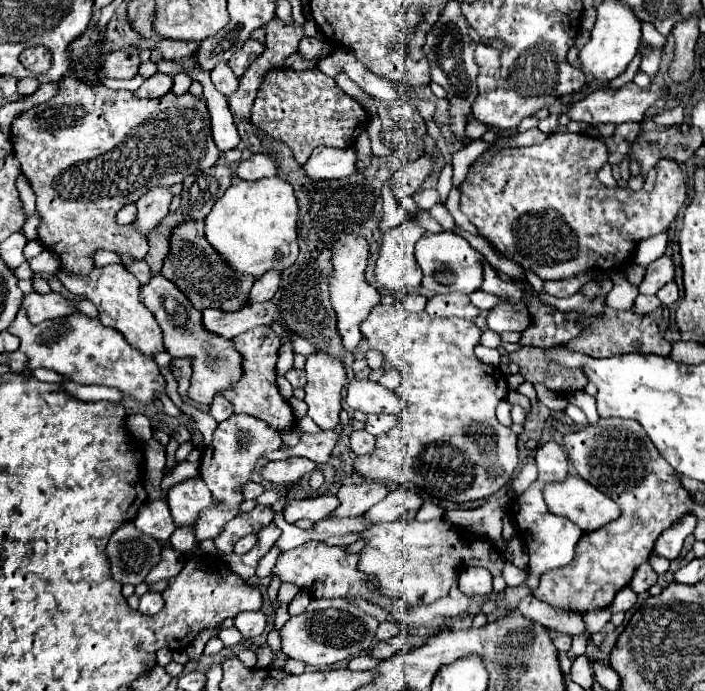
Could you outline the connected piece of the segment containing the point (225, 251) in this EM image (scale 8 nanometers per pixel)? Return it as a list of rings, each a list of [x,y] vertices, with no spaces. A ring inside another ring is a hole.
[[[279,177],[261,179],[261,181],[237,181],[233,183],[225,195],[217,201],[211,213],[205,219],[205,237],[215,247],[215,251],[237,271],[237,273],[251,273],[259,279],[269,269],[283,271],[295,263],[299,255],[297,245],[297,219],[299,207],[297,197],[293,195],[293,187]]]

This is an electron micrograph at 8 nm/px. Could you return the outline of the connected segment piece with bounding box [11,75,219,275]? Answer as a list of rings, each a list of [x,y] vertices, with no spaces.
[[[65,75],[65,79],[59,81],[59,91],[53,99],[49,99],[47,103],[41,103],[41,105],[35,105],[27,111],[23,111],[19,117],[13,119],[11,123],[11,141],[13,141],[13,155],[21,161],[21,171],[23,175],[29,179],[31,183],[31,189],[35,191],[37,195],[37,209],[41,213],[41,225],[39,225],[39,239],[45,243],[47,249],[51,249],[55,255],[59,255],[63,259],[63,269],[69,271],[69,273],[77,273],[77,275],[85,275],[85,271],[91,271],[93,269],[93,263],[91,263],[91,255],[97,251],[97,249],[107,249],[107,251],[113,251],[113,253],[127,253],[127,255],[133,255],[135,259],[143,259],[149,245],[147,239],[139,233],[138,228],[120,228],[115,221],[115,215],[121,207],[125,207],[127,203],[133,203],[137,201],[145,191],[153,189],[153,187],[159,187],[159,185],[175,185],[175,183],[181,183],[185,179],[185,175],[191,175],[193,171],[201,171],[201,169],[207,169],[207,167],[213,167],[219,159],[219,149],[215,147],[215,141],[213,141],[213,133],[211,133],[211,119],[207,121],[207,101],[203,97],[195,97],[191,93],[185,93],[185,95],[175,95],[175,93],[167,93],[159,99],[141,99],[137,97],[133,91],[113,91],[113,89],[107,89],[107,87],[89,87],[85,85],[83,81],[75,79],[73,75]]]

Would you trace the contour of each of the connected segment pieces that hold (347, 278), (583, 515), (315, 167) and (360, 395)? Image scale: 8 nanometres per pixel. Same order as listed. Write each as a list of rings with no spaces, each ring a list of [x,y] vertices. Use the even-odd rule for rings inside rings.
[[[335,235],[331,243],[331,263],[333,263],[333,273],[329,277],[329,293],[331,293],[331,303],[337,313],[337,329],[343,337],[343,345],[347,351],[353,351],[359,341],[363,339],[359,325],[363,319],[369,315],[373,305],[381,301],[379,291],[365,279],[365,269],[369,265],[371,249],[367,239],[361,239],[359,235]]]
[[[569,477],[569,479],[563,479],[561,483],[549,483],[549,487],[545,487],[543,493],[545,493],[545,503],[549,511],[553,511],[553,515],[571,519],[573,523],[577,523],[577,527],[581,527],[581,531],[595,531],[619,517],[617,503],[607,495],[603,495],[599,489],[593,489],[593,485],[589,485],[581,477]]]
[[[317,147],[311,159],[303,165],[303,169],[311,179],[343,179],[357,171],[355,165],[357,151],[353,147],[347,149]]]
[[[353,379],[347,387],[347,405],[351,409],[363,411],[363,413],[393,413],[399,415],[405,411],[405,403],[401,397],[385,389],[383,385],[371,381],[371,379]]]

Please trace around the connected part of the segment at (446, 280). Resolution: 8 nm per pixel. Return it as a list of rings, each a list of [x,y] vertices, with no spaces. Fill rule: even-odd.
[[[443,231],[443,233],[429,233],[421,237],[415,245],[415,259],[423,269],[423,283],[421,287],[429,293],[473,293],[483,283],[483,257],[475,251],[461,235]]]

